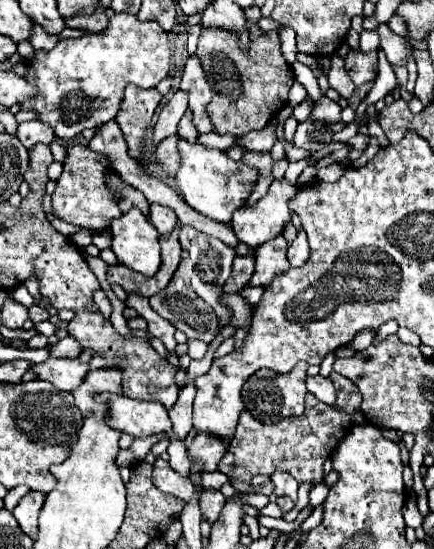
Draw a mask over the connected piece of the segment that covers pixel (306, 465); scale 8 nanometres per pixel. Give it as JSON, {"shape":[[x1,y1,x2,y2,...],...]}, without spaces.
{"shape":[[307,393,305,397,305,413,299,417,289,417,279,425,263,427,247,411,243,411,229,451,219,463,219,471,227,477,245,481,251,481,251,477,255,475,273,475,275,471,287,471,299,483,321,483,325,459,329,459,329,455,337,449,339,441,349,431,351,419,343,411,321,403,311,393]]}

